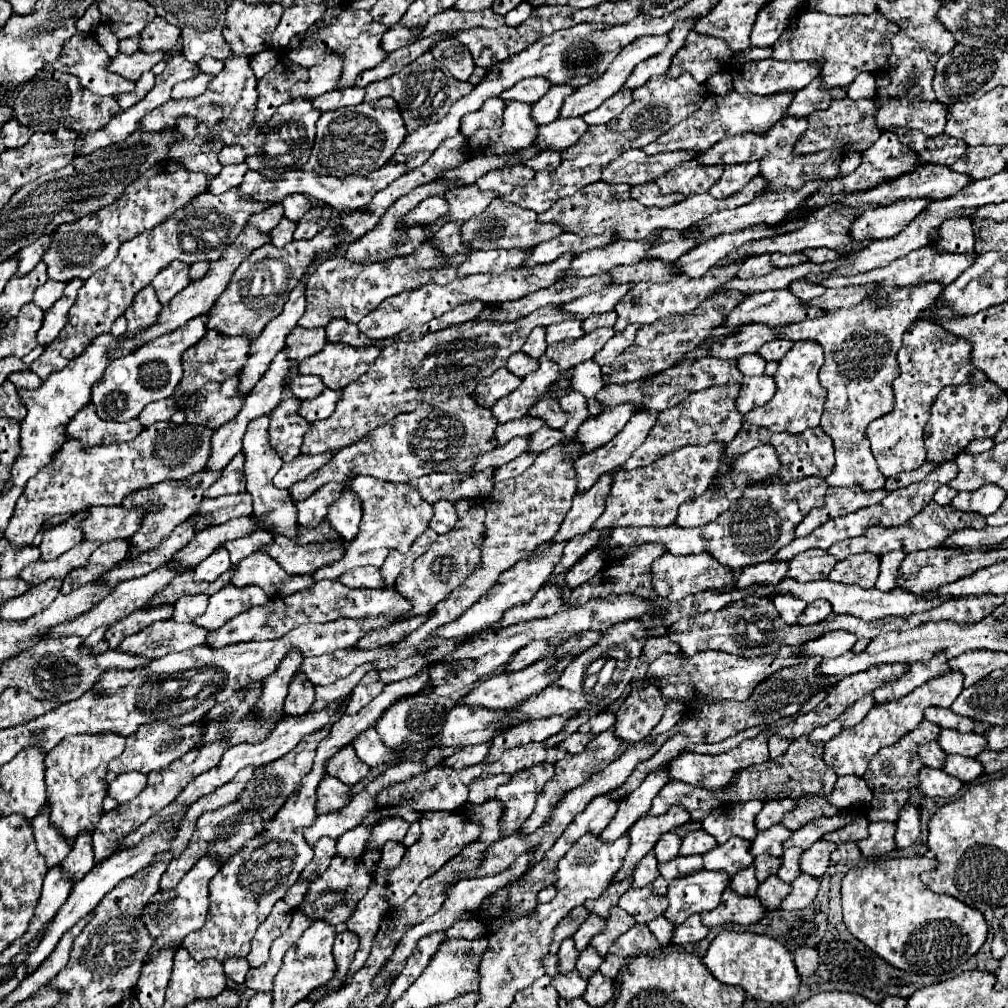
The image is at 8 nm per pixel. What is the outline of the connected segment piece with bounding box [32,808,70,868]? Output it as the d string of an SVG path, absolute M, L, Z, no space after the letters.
M44 808L44 810L32 820L32 830L34 830L36 844L38 844L38 852L44 856L46 866L48 866L48 868L60 866L62 860L68 856L70 846L66 844L66 840L62 842L62 838L58 838L58 830L56 830L56 828L50 828L48 808Z

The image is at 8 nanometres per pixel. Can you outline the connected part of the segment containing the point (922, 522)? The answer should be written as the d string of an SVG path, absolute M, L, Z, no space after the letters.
M930 502L918 516L908 520L904 526L898 528L868 528L866 534L854 538L854 540L842 540L834 544L828 554L832 554L838 562L846 560L852 554L862 554L862 552L872 552L876 556L882 556L892 550L904 550L904 552L916 552L916 550L928 550L936 548L950 536L950 532L956 532L960 528L984 528L986 520L982 516L970 516L970 512L958 512L950 506L938 506L936 502Z

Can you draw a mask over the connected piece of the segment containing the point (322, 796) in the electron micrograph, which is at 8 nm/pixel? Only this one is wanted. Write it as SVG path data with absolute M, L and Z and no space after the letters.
M324 776L322 784L318 786L316 812L318 814L330 814L330 812L342 810L352 800L350 794L352 794L350 788L346 784L342 784L338 778Z

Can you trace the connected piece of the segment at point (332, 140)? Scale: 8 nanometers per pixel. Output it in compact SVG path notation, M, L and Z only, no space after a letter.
M390 98L374 102L362 102L354 108L338 108L338 112L324 112L316 124L316 142L312 156L306 162L306 172L320 176L344 178L350 174L370 174L386 164L406 136L404 120L398 112L398 104Z

